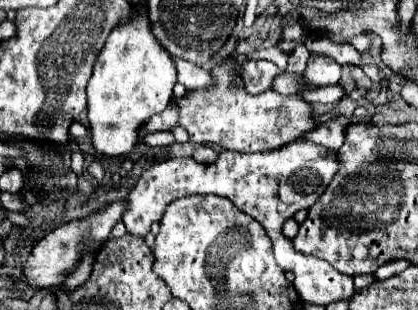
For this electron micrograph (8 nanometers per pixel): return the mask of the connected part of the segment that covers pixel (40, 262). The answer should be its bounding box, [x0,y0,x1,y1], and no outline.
[23,202,127,288]

